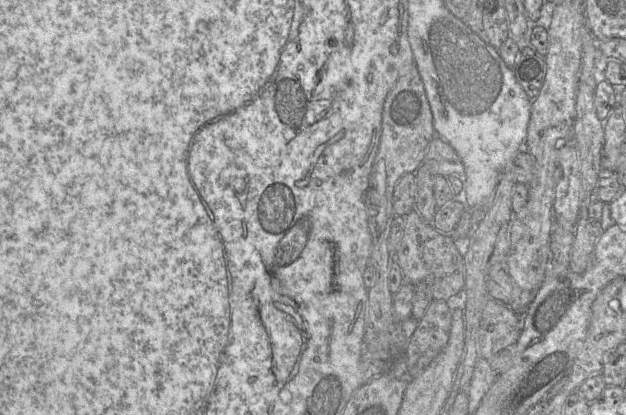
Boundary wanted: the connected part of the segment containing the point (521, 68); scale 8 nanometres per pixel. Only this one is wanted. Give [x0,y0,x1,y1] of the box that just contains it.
[512,45,547,100]

